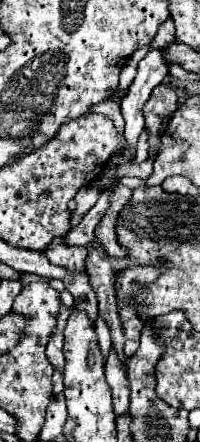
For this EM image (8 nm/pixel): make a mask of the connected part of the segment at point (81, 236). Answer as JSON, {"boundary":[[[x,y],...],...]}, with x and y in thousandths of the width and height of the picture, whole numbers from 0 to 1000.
{"boundary":[[[570,425],[520,430],[520,434],[500,439],[490,462],[410,493],[410,502],[400,502],[380,516],[360,516],[360,520],[310,538],[320,552],[340,552],[340,557],[430,557],[430,552],[450,552],[450,548],[470,543],[470,516],[480,516],[490,498],[510,493],[510,480],[550,466],[550,434],[570,434]]]}

